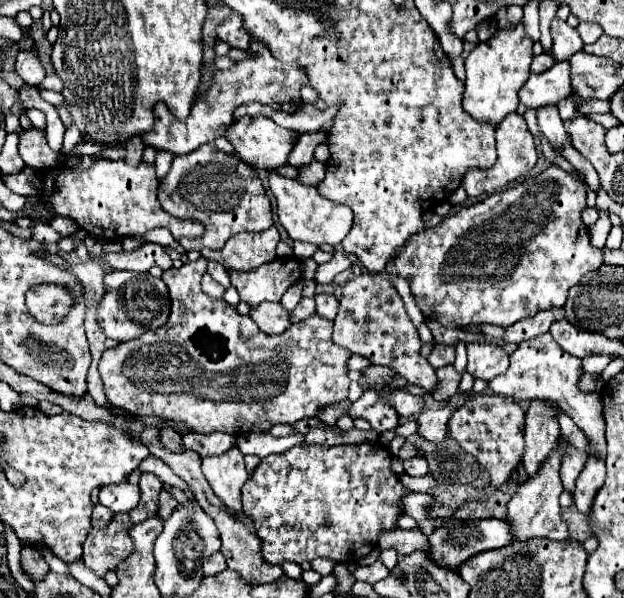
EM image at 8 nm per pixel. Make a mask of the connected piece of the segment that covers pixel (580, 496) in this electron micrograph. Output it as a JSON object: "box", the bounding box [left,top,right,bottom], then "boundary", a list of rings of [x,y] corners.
{"box":[573,455,605,515],"boundary":[[[589,455],[585,469],[577,477],[577,485],[575,485],[575,493],[573,493],[575,505],[581,513],[585,513],[585,515],[589,513],[593,497],[601,489],[603,483],[605,483],[605,461],[597,459],[597,455]]]}

